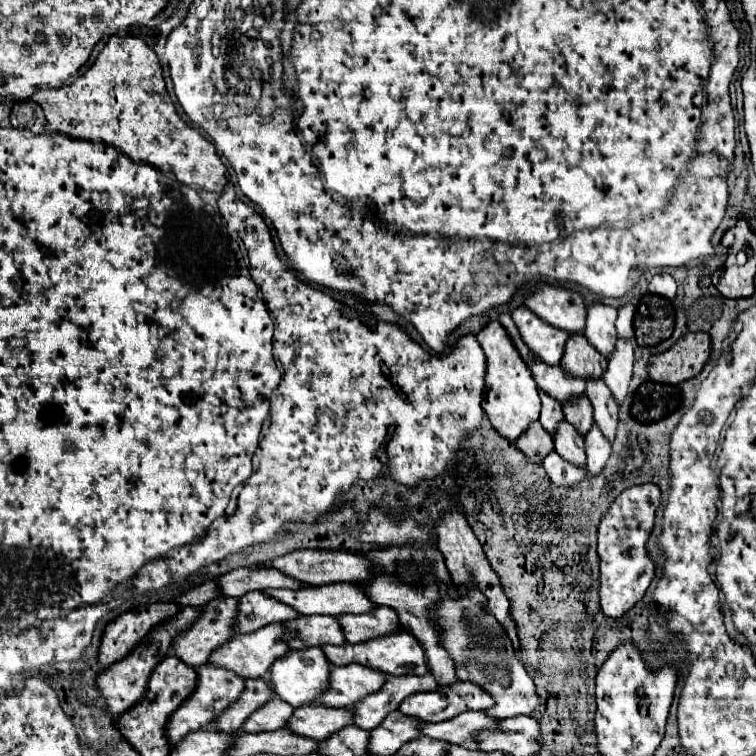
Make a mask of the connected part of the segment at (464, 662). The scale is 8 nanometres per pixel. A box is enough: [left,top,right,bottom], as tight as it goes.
[435,584,541,718]

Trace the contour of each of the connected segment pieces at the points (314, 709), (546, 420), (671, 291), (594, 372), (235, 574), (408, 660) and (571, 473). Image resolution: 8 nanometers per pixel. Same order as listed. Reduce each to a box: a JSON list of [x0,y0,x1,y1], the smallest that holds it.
[[287,704,355,742],[539,394,565,436],[649,272,677,300],[561,334,607,380],[217,566,307,598],[323,632,427,676],[543,452,587,488]]

